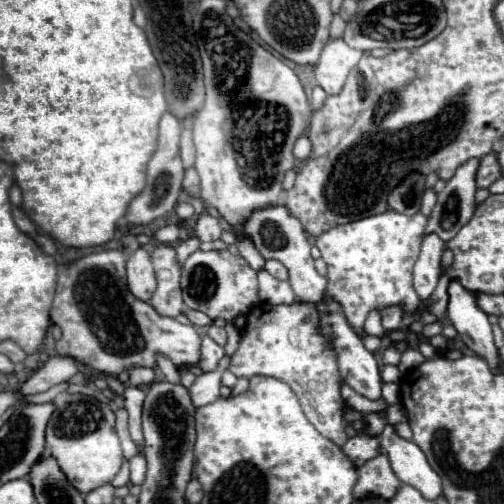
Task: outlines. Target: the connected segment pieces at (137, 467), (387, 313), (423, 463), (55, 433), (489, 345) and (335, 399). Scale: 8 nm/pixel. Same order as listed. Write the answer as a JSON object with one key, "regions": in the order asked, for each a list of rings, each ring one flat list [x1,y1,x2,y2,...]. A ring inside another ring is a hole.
{"regions":[[[144,452,136,454,136,456,130,460,130,482,136,484,136,486,140,486,140,484,144,482,144,478,146,478,146,468,148,468,148,464,146,464]],[[402,304,384,308,382,310,382,326,384,326,384,330,388,330,388,332,400,330,402,328,402,318,404,318,404,306]],[[386,426,380,436,380,446,386,450,394,474,400,482,410,484,420,490,428,500,434,500,442,494,440,476,430,468,424,452,410,440,404,440,396,434,394,426]],[[70,396,70,400,60,406,48,422,46,452,58,460,60,470,80,494,88,494,110,482,122,464,122,448,114,430,112,408,90,396]],[[454,280,450,282,448,294,448,318,452,326,458,330,464,344,488,362,490,372,498,374,502,360,492,338,492,326,488,322,488,316,478,308,474,292,468,292,460,286,460,282]],[[290,304,290,306,272,306,268,310,260,310,258,306,254,310,250,310,248,318,246,318,246,326,242,330,242,338,238,344,236,354,230,358,230,372,236,376,244,376,244,378,252,378,256,374,260,376,274,376,282,382,286,382,298,396,302,410,306,414,306,418,314,424,314,428,330,438,334,444,344,446,346,444,346,432,342,426,342,416,344,416,344,400,340,396,340,376,338,376,338,366,334,362,332,356,332,348,328,344,328,340,324,336,320,336,316,332,318,328,318,312,312,304]]]}

